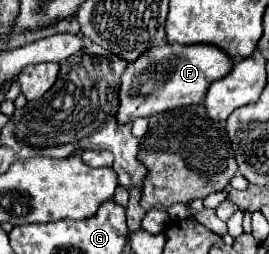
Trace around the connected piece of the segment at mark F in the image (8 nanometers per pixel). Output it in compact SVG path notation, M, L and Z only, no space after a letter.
M164 44L144 52L136 62L128 64L122 74L122 86L118 92L120 108L118 122L128 124L136 118L150 118L164 110L174 110L180 106L200 104L206 96L208 86L230 72L230 58L226 58L216 46L180 46Z

